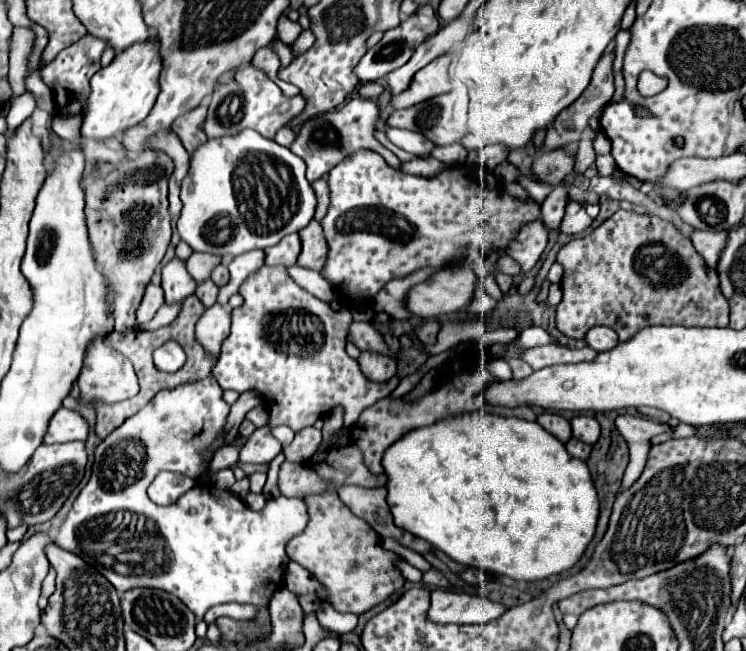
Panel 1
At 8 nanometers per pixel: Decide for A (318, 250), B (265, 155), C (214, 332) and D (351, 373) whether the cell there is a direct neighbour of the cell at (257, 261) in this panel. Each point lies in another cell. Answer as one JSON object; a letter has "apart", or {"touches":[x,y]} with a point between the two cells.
{"A":"apart","B":{"touches":[248,251]},"C":{"touches":[221,304]},"D":{"touches":[247,277]}}

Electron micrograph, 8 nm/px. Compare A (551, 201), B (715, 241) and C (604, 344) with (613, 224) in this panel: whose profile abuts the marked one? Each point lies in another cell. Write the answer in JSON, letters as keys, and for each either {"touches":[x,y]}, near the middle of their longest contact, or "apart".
{"A":"apart","B":{"touches":[700,254]},"C":{"touches":[605,326]}}

